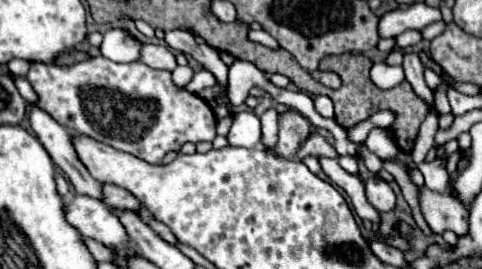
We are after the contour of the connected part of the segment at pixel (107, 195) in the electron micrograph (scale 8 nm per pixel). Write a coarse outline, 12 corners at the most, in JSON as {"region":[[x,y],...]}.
{"region":[[102,186],[102,204],[114,210],[140,210],[128,190]]}

